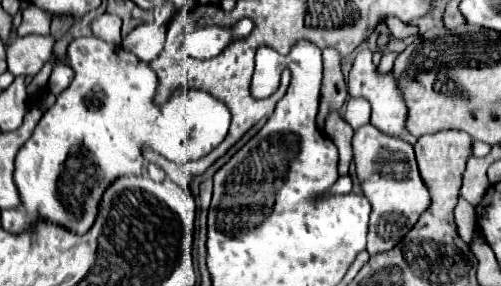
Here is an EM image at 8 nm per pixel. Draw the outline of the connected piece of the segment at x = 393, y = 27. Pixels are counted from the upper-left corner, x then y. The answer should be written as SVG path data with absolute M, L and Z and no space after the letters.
M394 16L386 18L386 26L388 26L390 34L392 34L394 38L400 38L400 40L416 34L416 26L414 26L414 24L404 24L402 20L398 20L398 18L394 18Z

